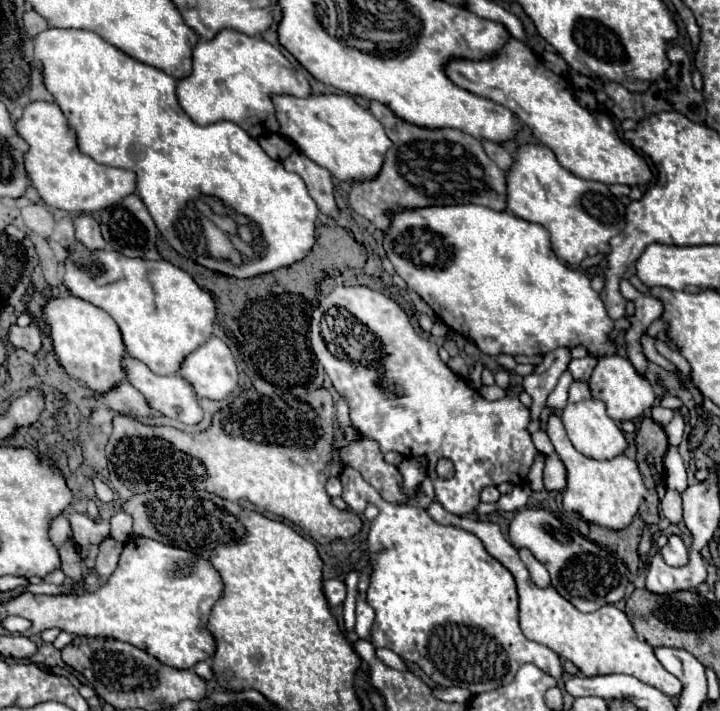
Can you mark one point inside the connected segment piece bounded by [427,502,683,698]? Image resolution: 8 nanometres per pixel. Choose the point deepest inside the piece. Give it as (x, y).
(603, 642)

